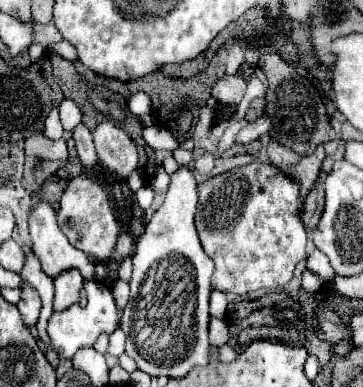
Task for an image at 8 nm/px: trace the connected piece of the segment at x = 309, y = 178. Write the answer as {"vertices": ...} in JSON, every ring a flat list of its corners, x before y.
{"vertices":[[271,141,269,147,267,147,267,155,269,155,271,165,279,167,287,177,297,179,297,183,301,185,301,191,299,191,299,211,303,211,307,195,311,193,311,189,313,189,313,185,315,185,315,181,319,177,321,163,325,159,323,147,319,145,313,155,301,157,301,155,293,153,291,149]]}

